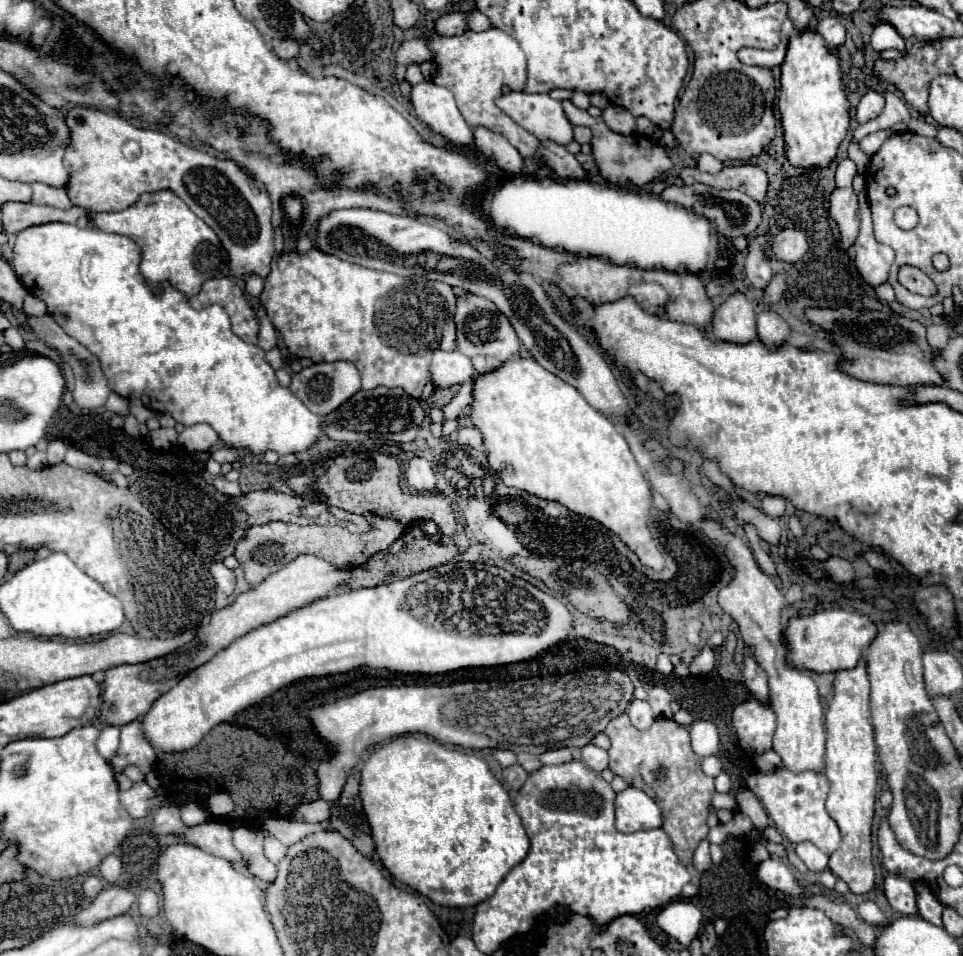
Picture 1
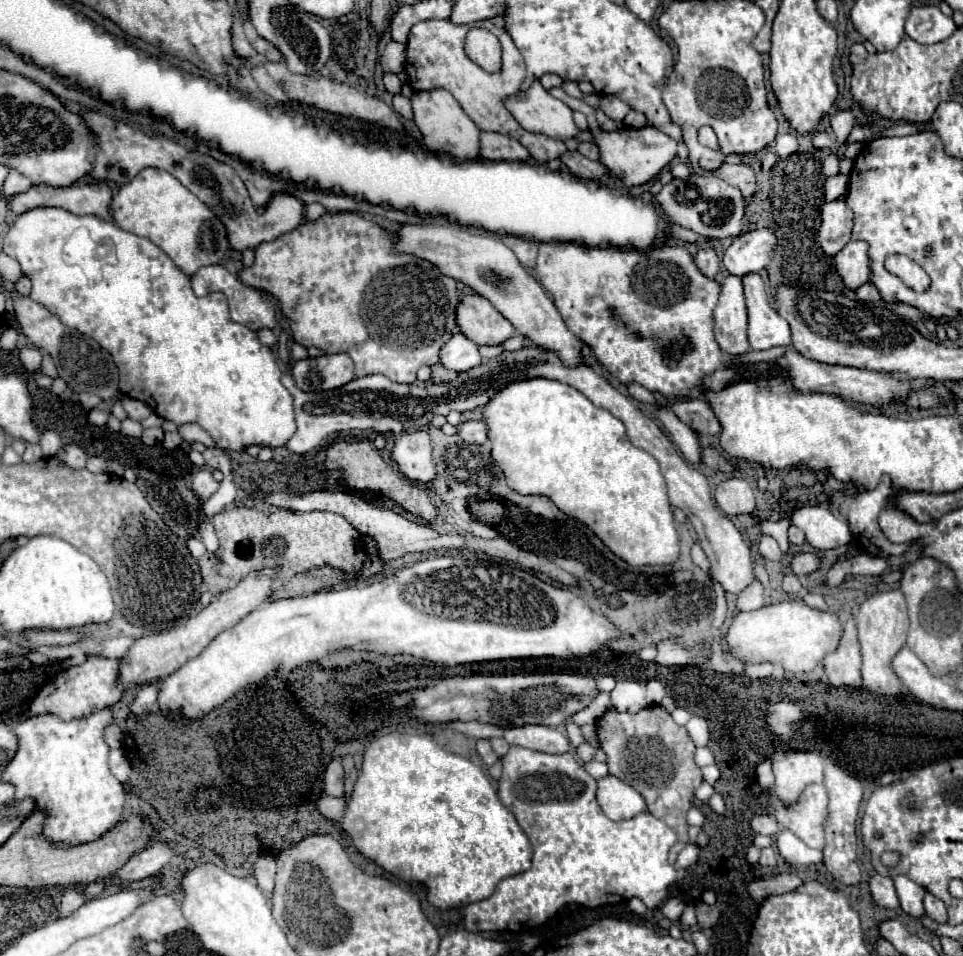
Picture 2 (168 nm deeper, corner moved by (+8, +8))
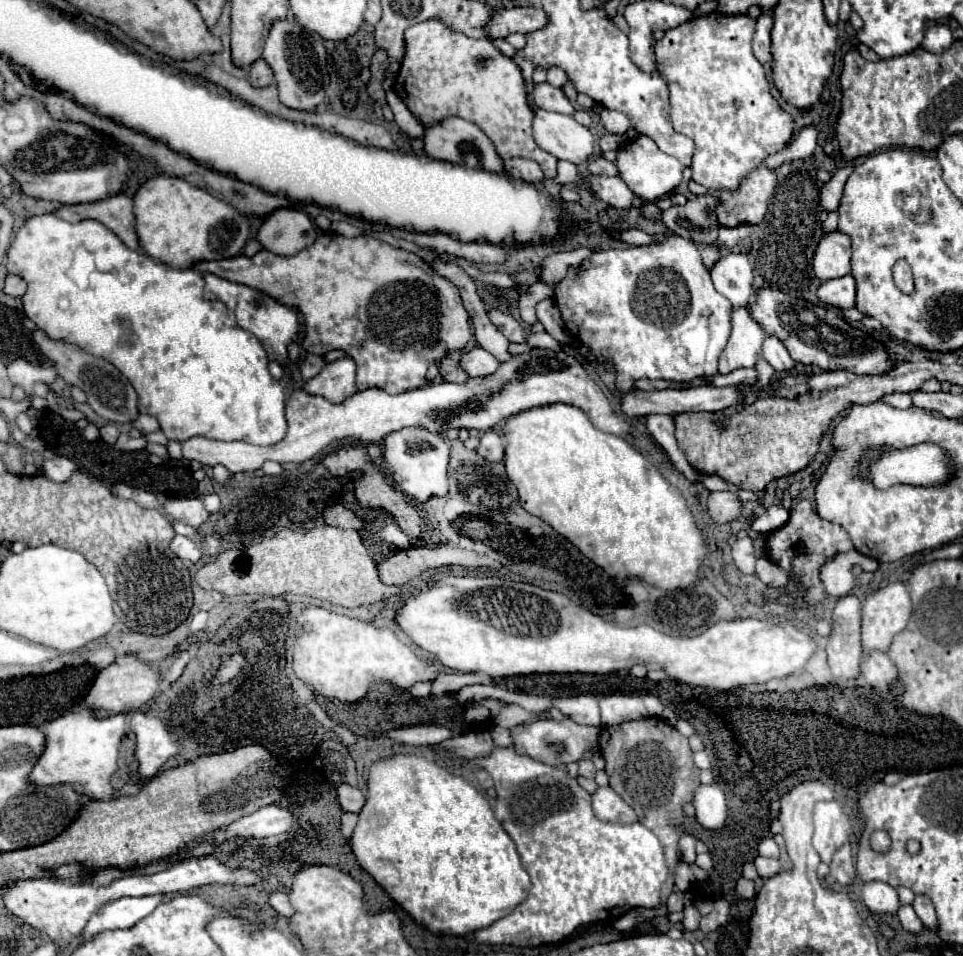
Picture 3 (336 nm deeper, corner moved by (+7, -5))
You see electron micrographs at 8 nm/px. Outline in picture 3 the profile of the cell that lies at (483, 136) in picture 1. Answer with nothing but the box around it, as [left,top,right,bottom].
[505,159,545,183]

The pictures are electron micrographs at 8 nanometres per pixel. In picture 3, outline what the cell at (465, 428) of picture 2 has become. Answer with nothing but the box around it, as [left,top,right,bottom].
[477,431,505,463]

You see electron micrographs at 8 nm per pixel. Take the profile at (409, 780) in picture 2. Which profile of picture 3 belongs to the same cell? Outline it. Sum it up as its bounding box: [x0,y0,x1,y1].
[351,753,531,937]

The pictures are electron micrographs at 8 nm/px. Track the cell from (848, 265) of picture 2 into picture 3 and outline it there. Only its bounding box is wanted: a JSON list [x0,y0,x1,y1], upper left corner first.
[817,275,855,309]

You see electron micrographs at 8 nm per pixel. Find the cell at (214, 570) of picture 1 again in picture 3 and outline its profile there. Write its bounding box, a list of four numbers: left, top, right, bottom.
[171,535,203,563]

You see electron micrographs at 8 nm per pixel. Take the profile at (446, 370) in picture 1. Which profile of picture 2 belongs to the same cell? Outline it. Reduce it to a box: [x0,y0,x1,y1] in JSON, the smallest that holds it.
[440,334,482,372]

